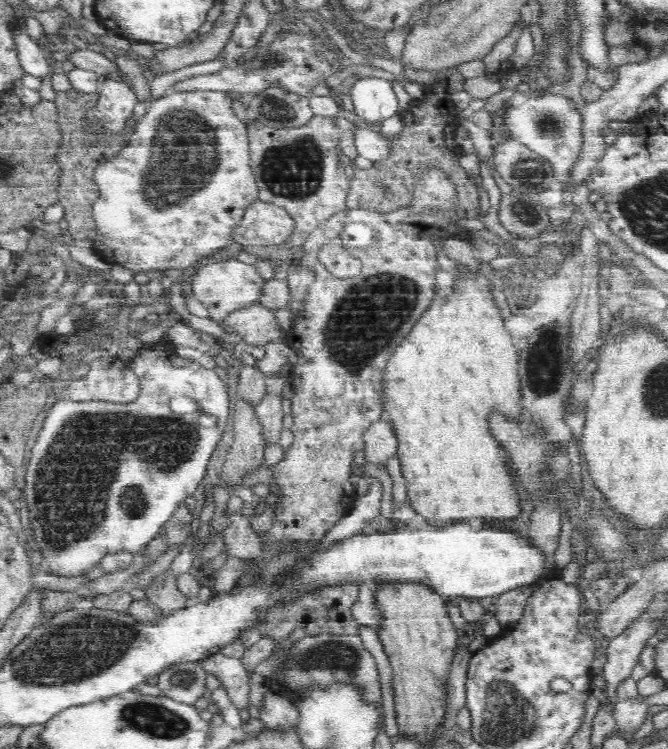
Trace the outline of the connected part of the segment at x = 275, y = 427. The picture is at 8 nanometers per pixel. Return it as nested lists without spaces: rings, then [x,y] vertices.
[[[268,394],[255,407],[255,414],[264,429],[266,442],[279,442],[279,436],[283,430],[282,419],[285,416],[282,410],[282,399],[282,396]]]

